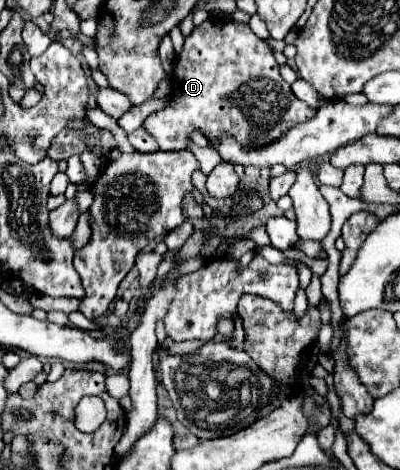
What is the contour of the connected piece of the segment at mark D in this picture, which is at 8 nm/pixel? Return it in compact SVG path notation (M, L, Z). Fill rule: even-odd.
M205 20L201 26L193 28L193 32L185 38L183 52L173 68L173 96L167 108L153 112L145 122L143 128L153 134L161 150L181 150L185 148L185 140L195 128L201 128L201 132L207 138L213 138L213 134L233 134L235 138L241 138L245 146L261 146L265 142L271 142L287 130L289 126L295 126L297 122L305 122L313 118L315 108L309 108L305 102L297 100L291 94L291 88L287 82L279 76L279 64L271 48L257 38L249 24L243 22L227 22L227 20Z

